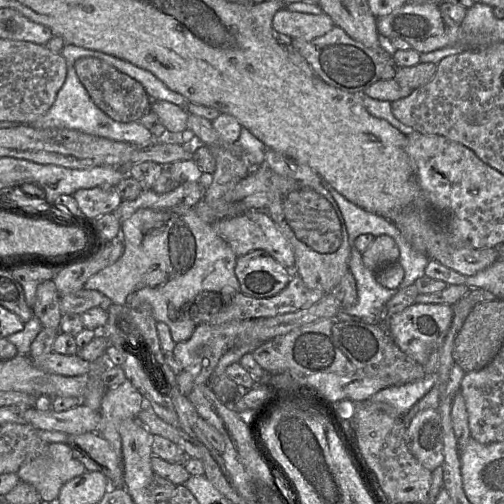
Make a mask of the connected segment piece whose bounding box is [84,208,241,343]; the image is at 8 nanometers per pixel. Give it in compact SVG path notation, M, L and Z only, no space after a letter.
M141 208L121 221L120 237L124 243L122 256L89 277L84 288L101 292L108 298L108 303L130 308L148 305L156 322L163 322L169 327L175 343L187 341L197 326L189 314L190 305L197 296L218 293L222 296L222 305L228 306L232 296L241 291L235 275L236 255L213 226L199 218L195 208Z

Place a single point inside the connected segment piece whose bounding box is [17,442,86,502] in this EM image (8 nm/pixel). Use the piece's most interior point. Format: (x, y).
(48, 472)

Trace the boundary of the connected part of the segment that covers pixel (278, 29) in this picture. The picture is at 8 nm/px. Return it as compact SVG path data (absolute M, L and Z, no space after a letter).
M287 7L278 10L272 19L272 28L276 34L302 41L323 36L334 26L333 20L326 13L305 14L289 11Z

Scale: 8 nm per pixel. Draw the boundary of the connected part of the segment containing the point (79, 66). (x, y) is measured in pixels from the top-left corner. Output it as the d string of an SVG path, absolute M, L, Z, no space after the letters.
M82 57L75 62L74 68L94 104L113 120L135 122L150 111L152 100L143 86L107 62L96 57Z

